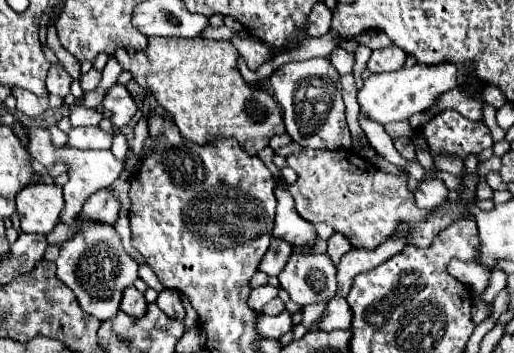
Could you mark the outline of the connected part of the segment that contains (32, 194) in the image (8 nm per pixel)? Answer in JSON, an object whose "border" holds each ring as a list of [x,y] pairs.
{"border":[[[34,184],[18,192],[16,208],[20,212],[22,232],[48,234],[60,222],[64,208],[62,188],[56,184]]]}

